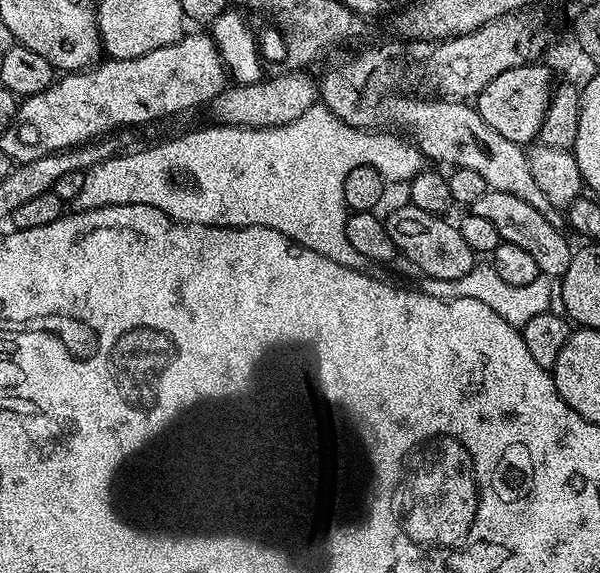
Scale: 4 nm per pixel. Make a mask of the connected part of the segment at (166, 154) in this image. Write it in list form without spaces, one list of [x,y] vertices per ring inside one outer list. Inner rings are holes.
[[[321,104],[308,108],[304,116],[283,126],[252,128],[209,125],[203,130],[190,130],[171,142],[162,142],[147,150],[123,152],[96,164],[91,170],[85,171],[84,185],[74,198],[73,209],[95,210],[120,204],[148,204],[152,208],[160,208],[160,212],[172,220],[193,226],[263,226],[288,236],[293,242],[320,256],[336,260],[342,266],[362,270],[367,265],[366,258],[360,256],[352,244],[348,244],[346,235],[348,207],[342,195],[344,176],[348,176],[348,172],[357,166],[371,166],[380,172],[387,183],[406,184],[424,169],[424,155],[413,141],[405,137],[397,138],[394,132],[375,132],[370,128],[349,126]],[[178,173],[190,181],[190,186],[182,186]]]

